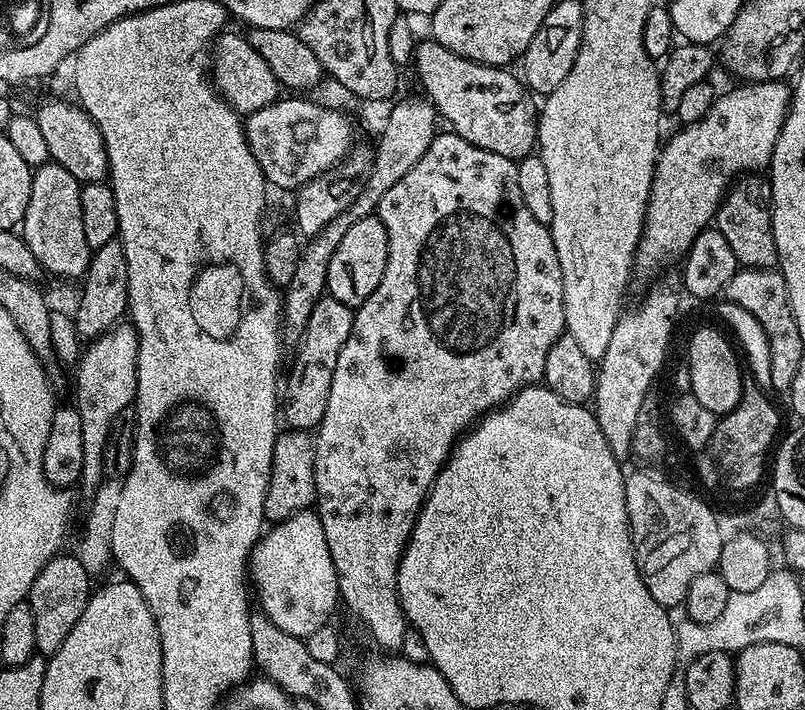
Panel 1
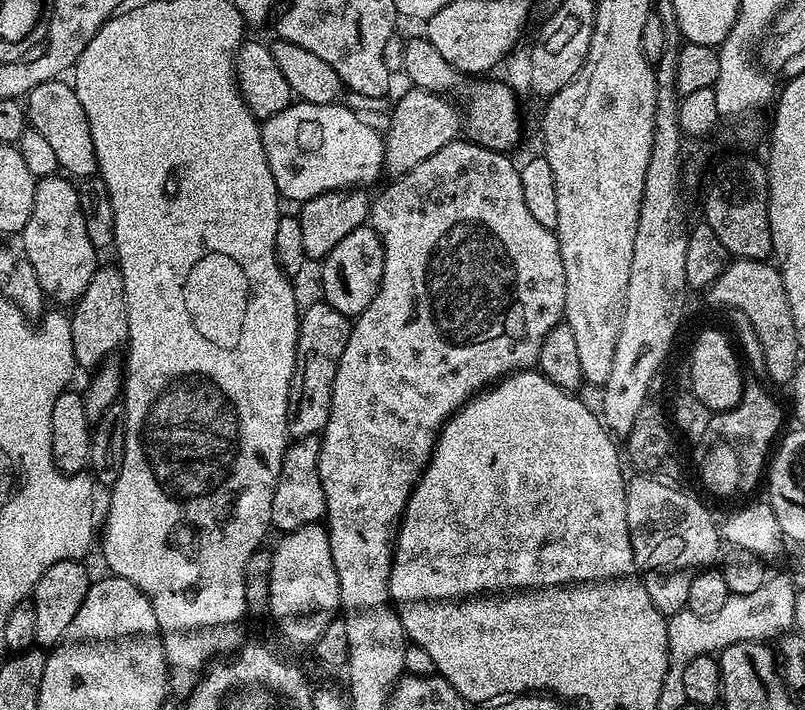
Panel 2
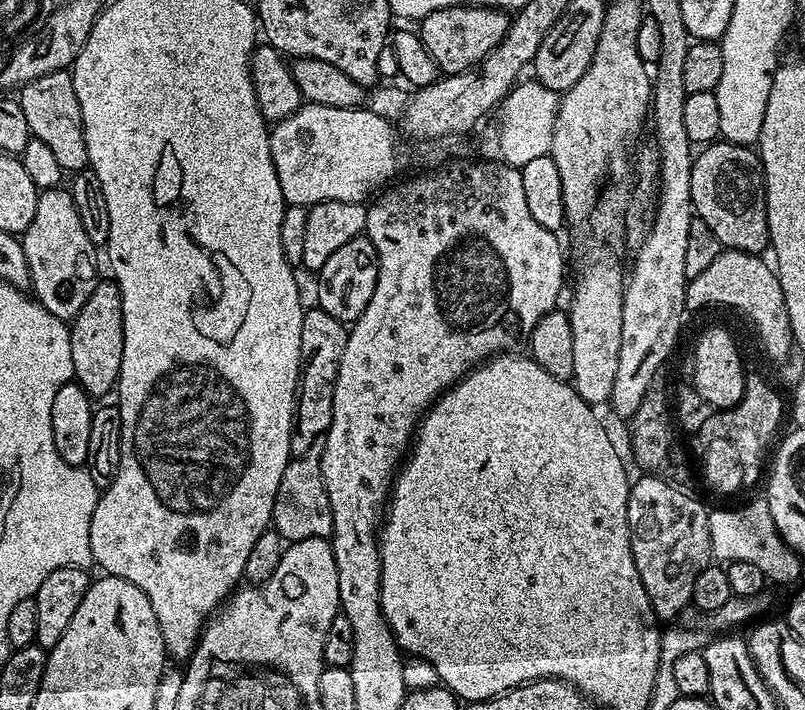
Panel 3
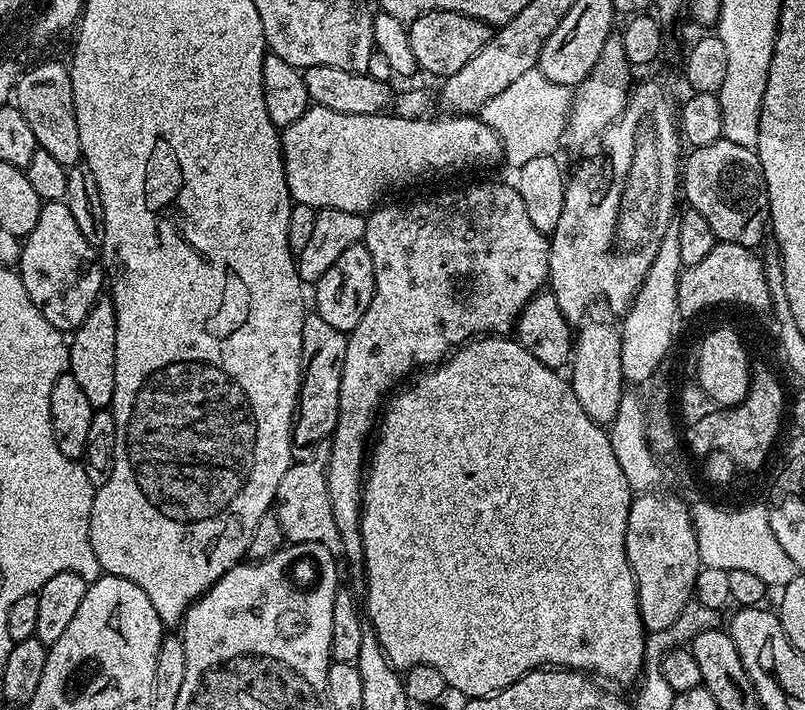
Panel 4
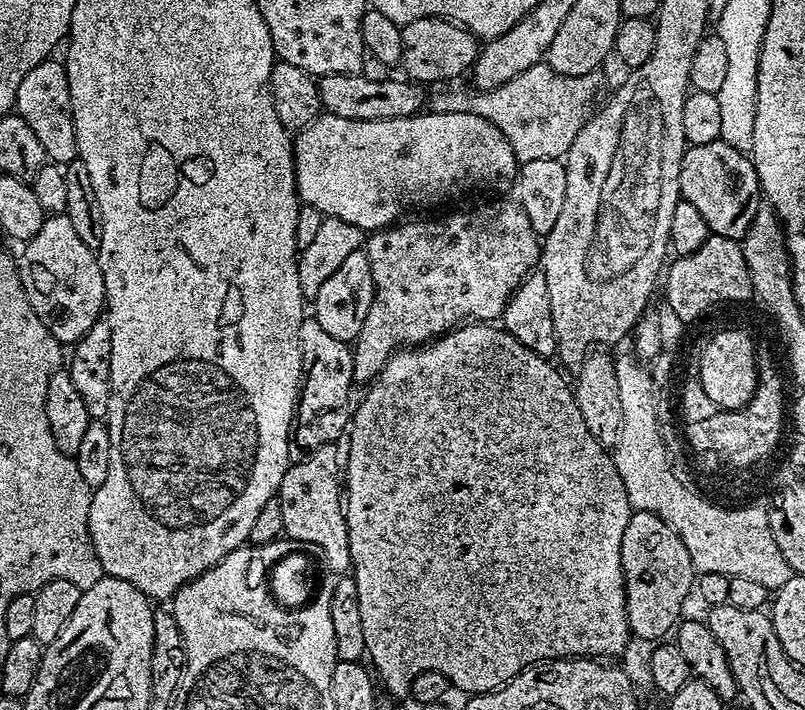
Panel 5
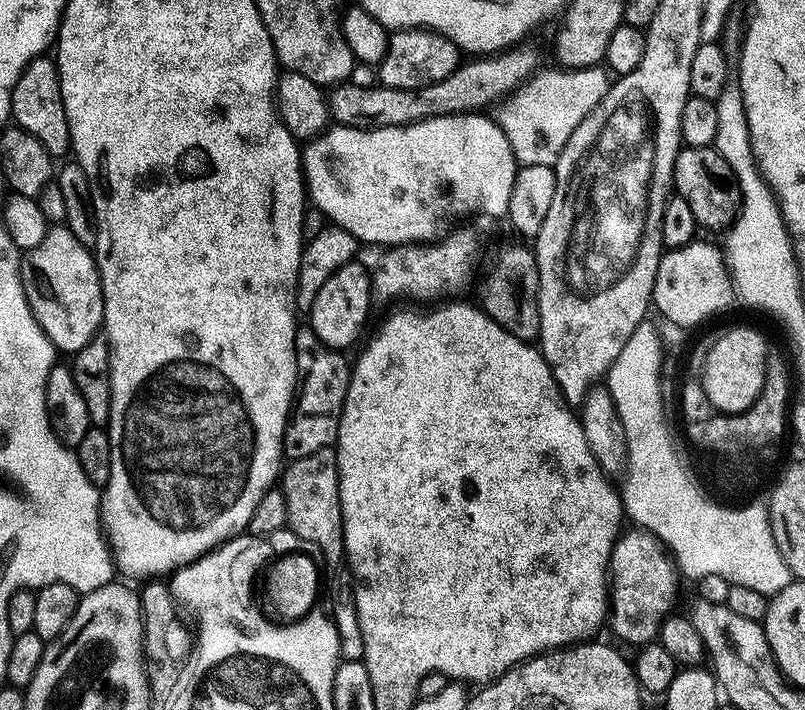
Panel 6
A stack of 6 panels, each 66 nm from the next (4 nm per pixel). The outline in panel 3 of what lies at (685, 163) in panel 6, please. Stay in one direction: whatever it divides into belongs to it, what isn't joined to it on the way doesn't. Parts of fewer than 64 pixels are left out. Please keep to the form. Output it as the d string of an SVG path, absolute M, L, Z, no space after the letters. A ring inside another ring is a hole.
M713 142L695 153L690 170L693 213L718 237L725 249L763 253L769 247L764 167L751 147Z

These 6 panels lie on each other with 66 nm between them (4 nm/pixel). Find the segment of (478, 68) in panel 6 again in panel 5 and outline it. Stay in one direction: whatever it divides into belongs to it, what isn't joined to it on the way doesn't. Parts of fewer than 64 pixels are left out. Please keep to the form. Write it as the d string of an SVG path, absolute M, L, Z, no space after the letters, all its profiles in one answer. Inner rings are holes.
M326 74L319 77L316 86L320 95L320 107L338 118L351 120L389 120L415 116L425 107L425 89L415 82L399 79L374 82L359 74Z

